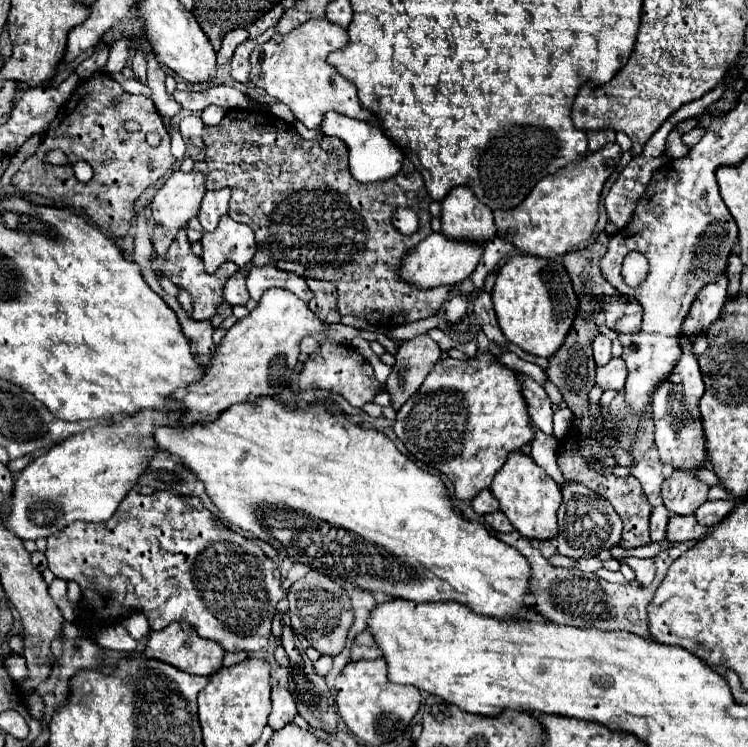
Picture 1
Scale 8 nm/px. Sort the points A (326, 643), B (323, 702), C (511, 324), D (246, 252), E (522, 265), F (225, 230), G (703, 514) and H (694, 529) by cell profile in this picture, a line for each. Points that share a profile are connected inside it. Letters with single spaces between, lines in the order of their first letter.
A
B
C E
D F
G
H

